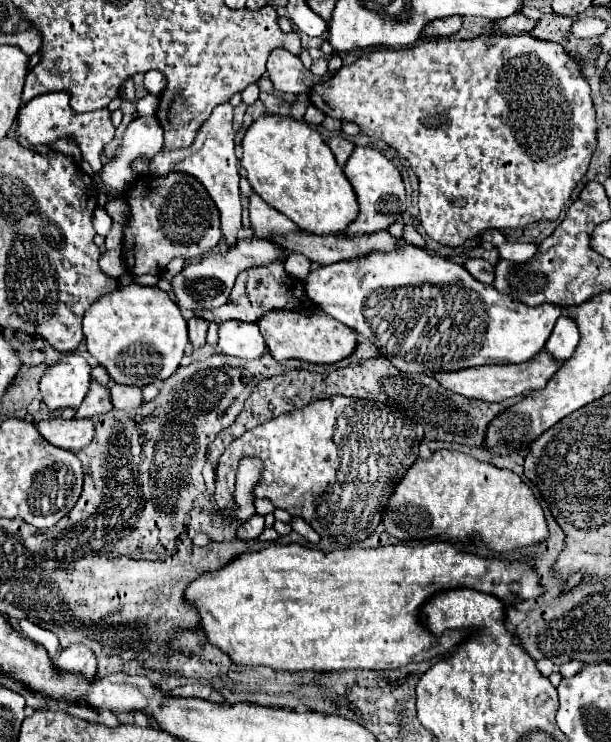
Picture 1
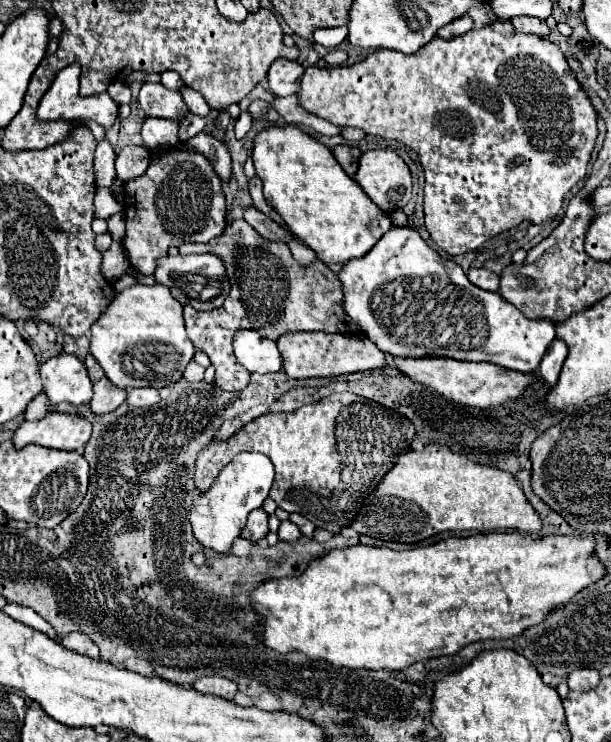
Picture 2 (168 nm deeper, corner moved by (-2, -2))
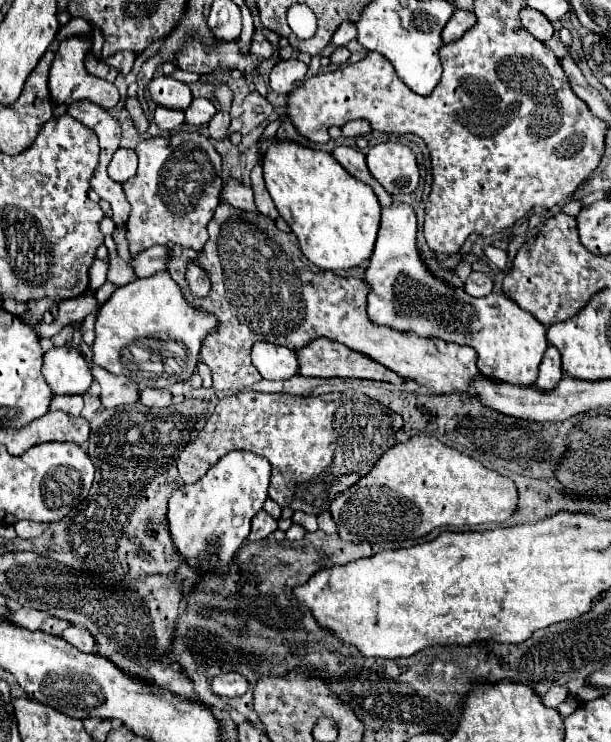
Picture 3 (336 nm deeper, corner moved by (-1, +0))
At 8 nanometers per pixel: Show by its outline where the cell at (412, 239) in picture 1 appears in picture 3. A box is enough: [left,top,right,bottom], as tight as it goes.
[333,147,393,207]

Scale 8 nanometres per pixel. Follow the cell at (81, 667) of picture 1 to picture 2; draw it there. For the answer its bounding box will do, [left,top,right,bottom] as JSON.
[62,631,98,659]

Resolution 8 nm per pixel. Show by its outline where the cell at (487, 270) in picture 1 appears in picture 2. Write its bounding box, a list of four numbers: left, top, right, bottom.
[468,269,500,291]

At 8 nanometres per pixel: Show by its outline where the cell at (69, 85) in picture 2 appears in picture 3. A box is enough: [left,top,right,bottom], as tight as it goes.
[49,37,119,111]

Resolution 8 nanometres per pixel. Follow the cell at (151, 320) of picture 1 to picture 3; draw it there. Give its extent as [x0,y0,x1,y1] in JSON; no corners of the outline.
[91,271,217,389]

